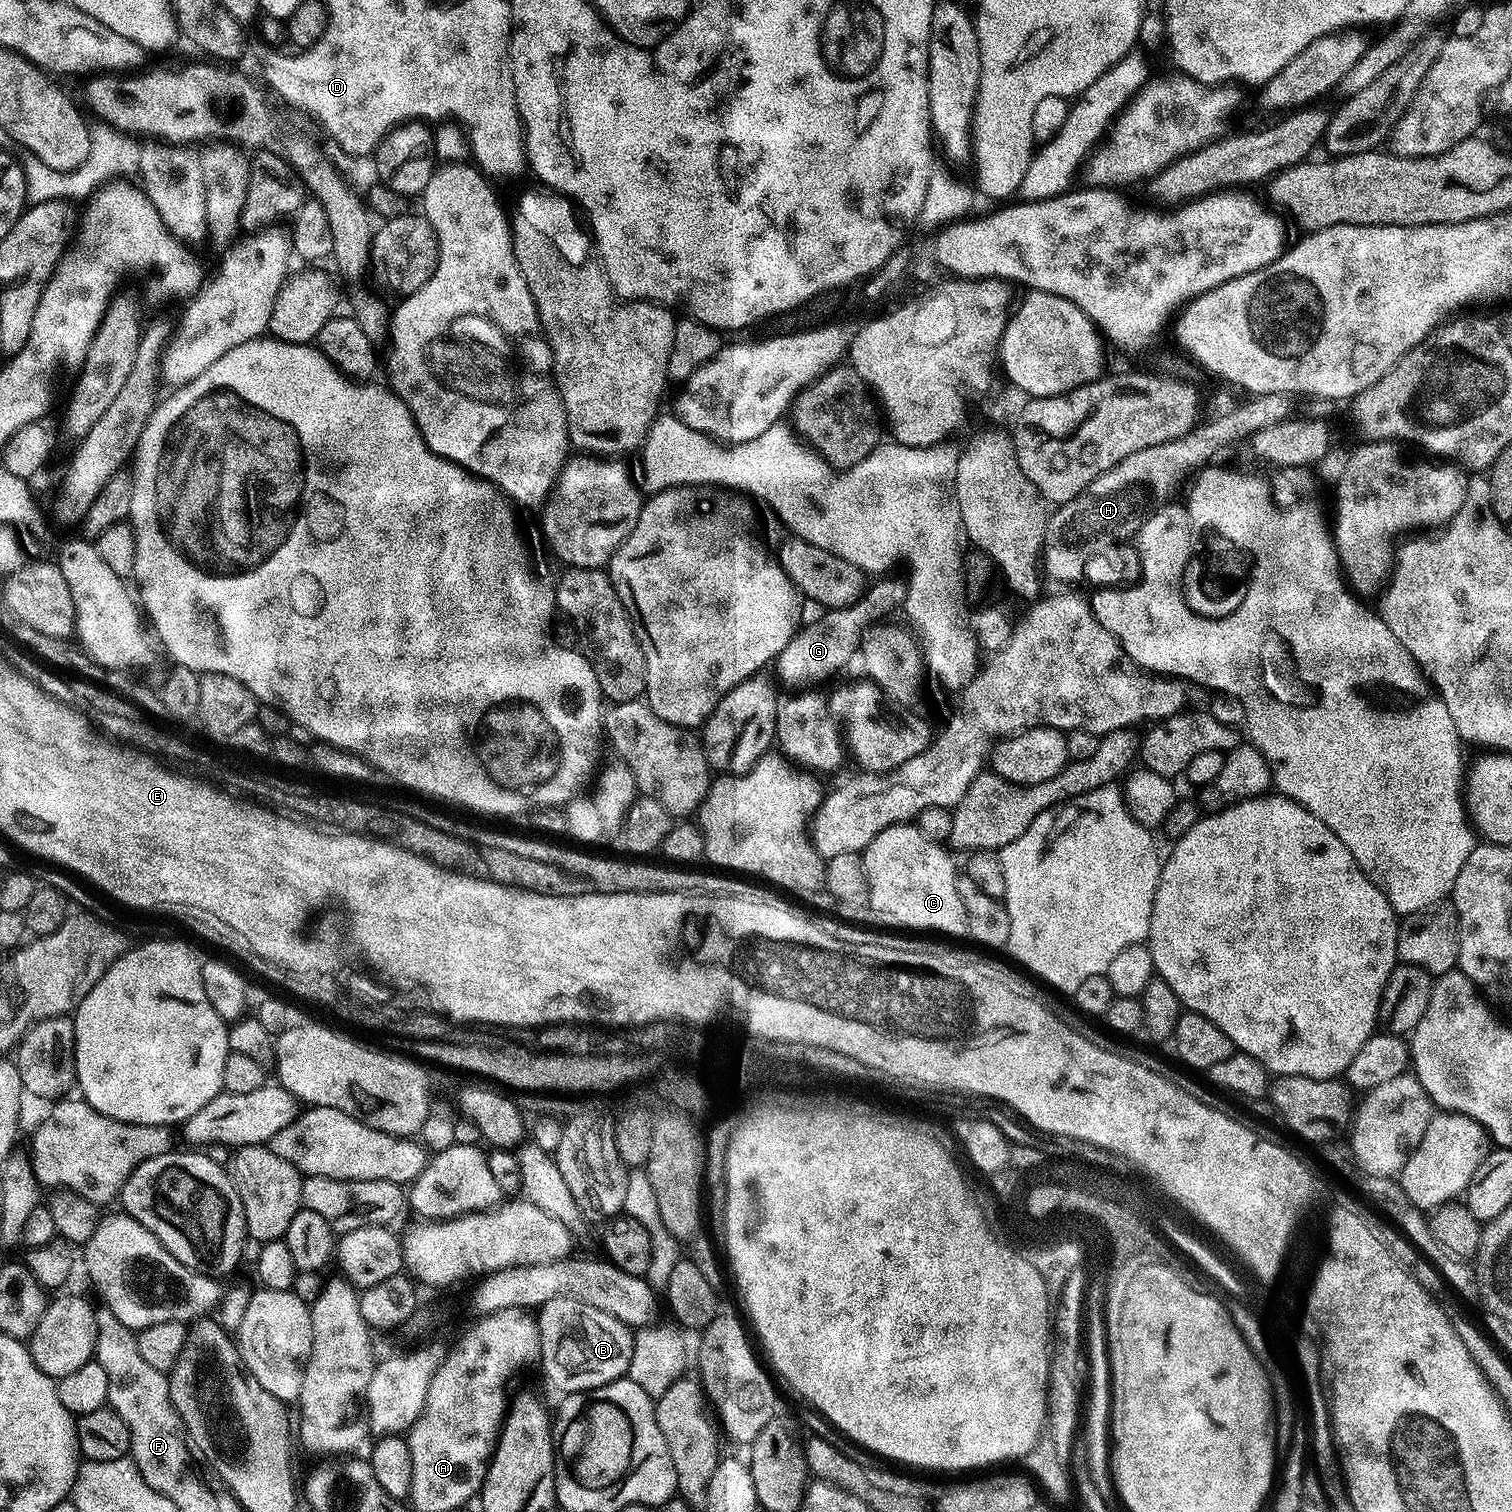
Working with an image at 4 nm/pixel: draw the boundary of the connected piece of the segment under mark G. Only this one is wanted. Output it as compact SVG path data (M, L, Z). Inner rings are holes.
M880 578L876 585L869 587L861 596L858 603L853 604L850 608L834 608L825 611L818 617L813 624L804 624L794 638L790 638L790 642L782 650L782 654L776 657L774 661L774 669L780 675L780 680L788 688L804 688L807 684L820 684L823 680L828 680L836 671L844 670L850 656L859 648L860 639L863 631L866 630L868 624L873 623L877 619L876 612L892 612L896 607L903 605L906 600L906 584L903 579L888 580L892 578Z

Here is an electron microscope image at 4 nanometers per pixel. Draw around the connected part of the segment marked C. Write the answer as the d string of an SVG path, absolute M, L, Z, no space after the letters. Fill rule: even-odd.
M912 822L882 830L862 853L870 908L901 924L896 926L904 930L929 928L948 936L967 937L966 906L962 906L956 885L958 864L948 857L947 851L947 847L930 842Z

